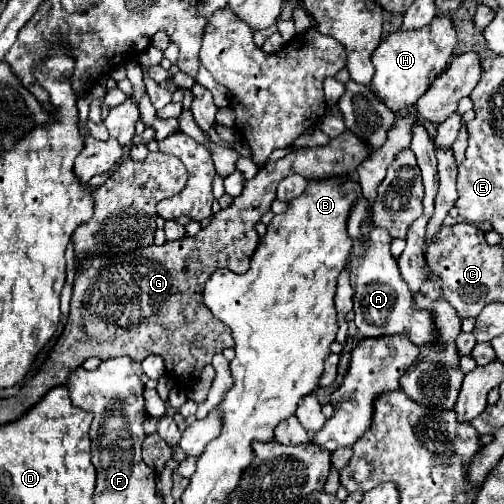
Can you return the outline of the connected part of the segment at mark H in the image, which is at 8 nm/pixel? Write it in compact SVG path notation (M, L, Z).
M436 16L428 26L414 32L394 32L380 42L372 54L376 74L372 88L386 108L394 114L410 108L432 86L436 76L446 68L448 58L456 46L456 30L448 16Z

